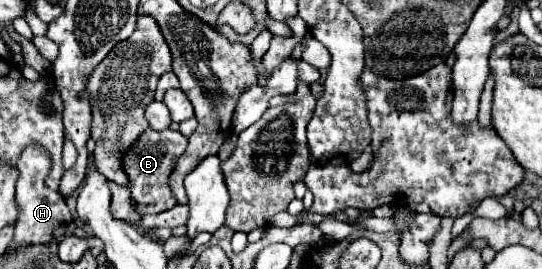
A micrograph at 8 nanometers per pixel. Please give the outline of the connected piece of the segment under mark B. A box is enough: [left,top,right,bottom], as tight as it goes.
[123,129,187,213]

